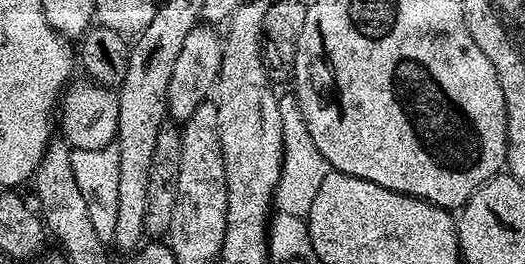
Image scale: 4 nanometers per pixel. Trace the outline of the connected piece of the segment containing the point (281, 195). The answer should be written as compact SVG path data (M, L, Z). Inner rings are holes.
M282 96L279 100L279 119L283 119L283 167L279 183L273 192L273 205L276 212L283 215L295 215L308 218L311 203L315 203L315 195L330 173L327 159L323 159L323 151L315 147L315 139L311 139L311 131L307 131L307 119L303 119L303 111L299 107L296 96Z

